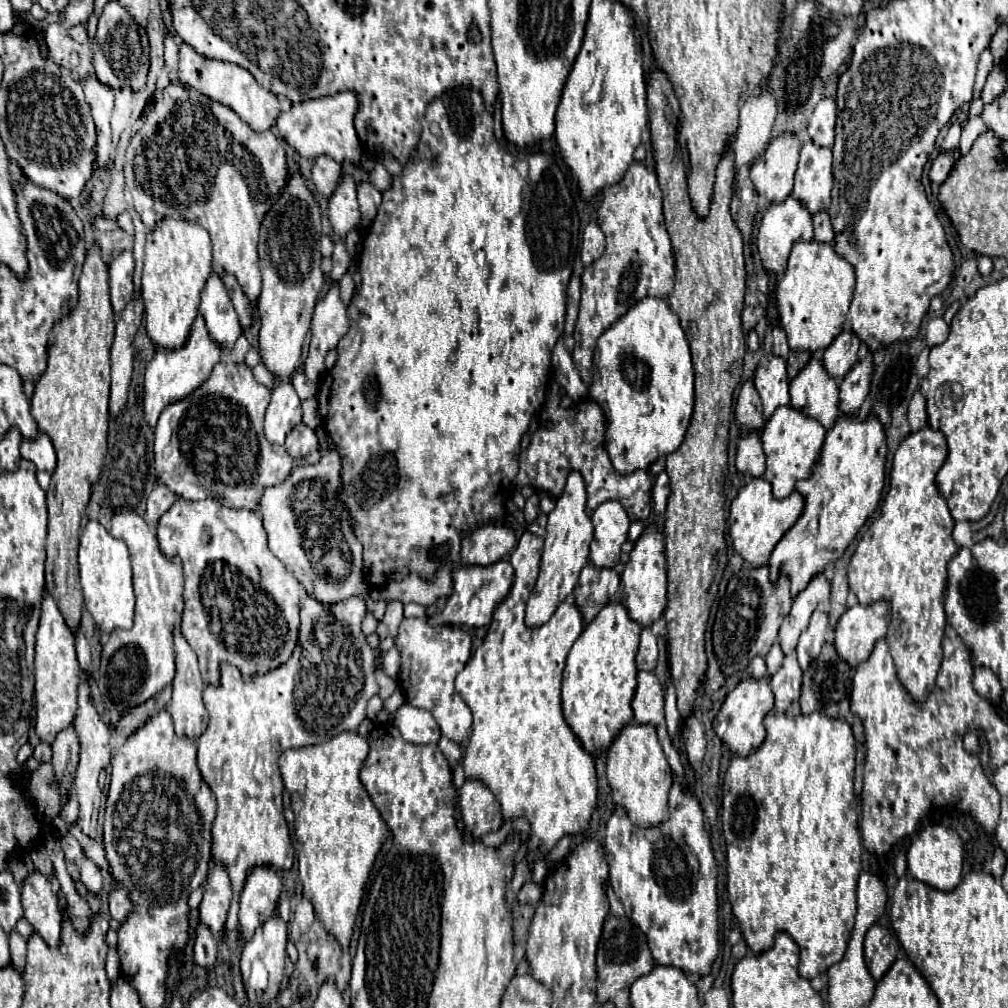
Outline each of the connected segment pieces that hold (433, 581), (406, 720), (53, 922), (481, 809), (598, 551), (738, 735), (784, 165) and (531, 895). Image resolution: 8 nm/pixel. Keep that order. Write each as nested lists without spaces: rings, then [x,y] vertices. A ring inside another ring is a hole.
[[[439,567],[435,577],[431,577],[431,579],[425,579],[417,573],[411,573],[401,581],[391,581],[383,587],[381,595],[387,601],[399,599],[401,603],[413,601],[413,603],[421,603],[421,605],[431,605],[431,603],[435,603],[435,599],[449,595],[451,585],[453,583],[451,583],[449,569]]]
[[[409,703],[397,709],[397,713],[393,715],[393,725],[401,731],[403,739],[409,743],[437,743],[441,737],[441,731],[433,715]]]
[[[39,871],[29,875],[21,887],[21,903],[25,919],[33,925],[35,933],[39,933],[49,947],[59,947],[63,913],[55,893],[51,891],[51,883]]]
[[[465,779],[459,789],[459,809],[465,827],[473,837],[495,833],[505,823],[495,795],[477,779]]]
[[[615,499],[601,503],[593,515],[595,537],[591,541],[591,563],[597,567],[615,567],[621,545],[627,541],[629,515]]]
[[[751,677],[749,681],[743,679],[723,701],[723,707],[719,715],[715,717],[715,733],[719,739],[737,755],[745,757],[753,753],[765,739],[765,727],[763,727],[763,717],[775,707],[775,695],[769,687],[769,679],[755,679]]]
[[[781,133],[771,139],[765,153],[751,167],[751,181],[759,195],[765,195],[775,203],[791,193],[799,151],[801,145],[797,133]]]
[[[525,883],[523,889],[521,889],[519,895],[517,895],[517,899],[519,899],[521,903],[537,903],[539,897],[541,897],[541,887],[535,885],[535,883]]]

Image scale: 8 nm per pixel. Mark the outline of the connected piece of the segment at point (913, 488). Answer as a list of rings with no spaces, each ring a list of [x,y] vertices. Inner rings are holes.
[[[925,427],[901,441],[893,459],[891,483],[881,515],[857,543],[847,567],[849,589],[861,605],[879,599],[891,603],[893,619],[887,631],[887,643],[897,677],[915,703],[925,703],[935,687],[941,665],[941,639],[947,625],[943,611],[947,563],[959,551],[951,537],[955,521],[935,485],[935,475],[945,459],[947,441],[941,431]]]

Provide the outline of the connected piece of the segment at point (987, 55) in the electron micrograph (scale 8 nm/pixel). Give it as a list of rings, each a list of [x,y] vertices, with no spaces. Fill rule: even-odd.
[[[987,47],[983,53],[981,53],[981,59],[979,59],[979,69],[977,69],[977,81],[975,81],[975,99],[979,97],[983,85],[985,85],[985,79],[989,75],[989,71],[993,69],[993,55],[991,55],[991,49]]]

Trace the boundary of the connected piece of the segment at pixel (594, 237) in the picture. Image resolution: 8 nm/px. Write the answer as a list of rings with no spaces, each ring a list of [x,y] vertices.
[[[589,223],[583,233],[583,245],[581,245],[581,261],[583,265],[591,265],[597,261],[605,251],[605,235],[599,229],[597,223]]]

